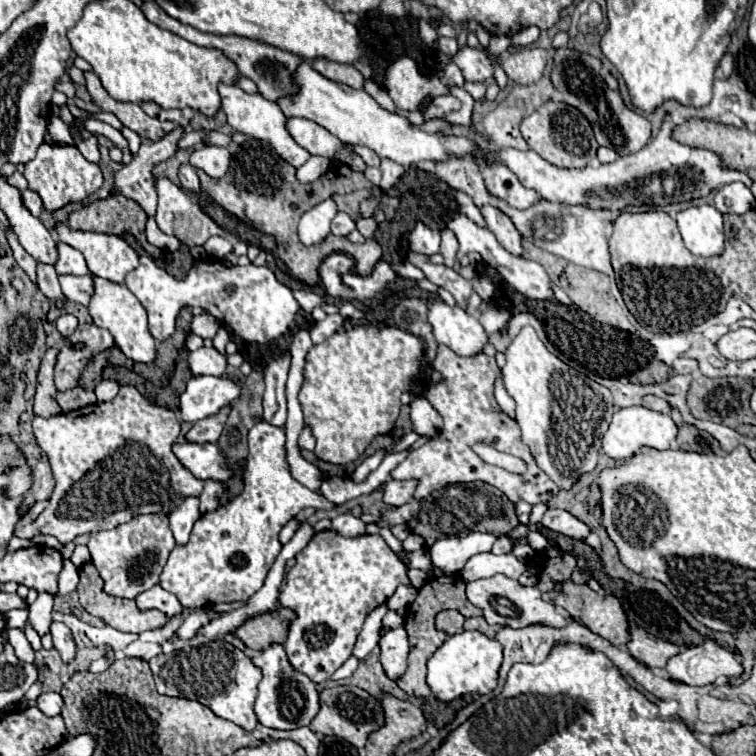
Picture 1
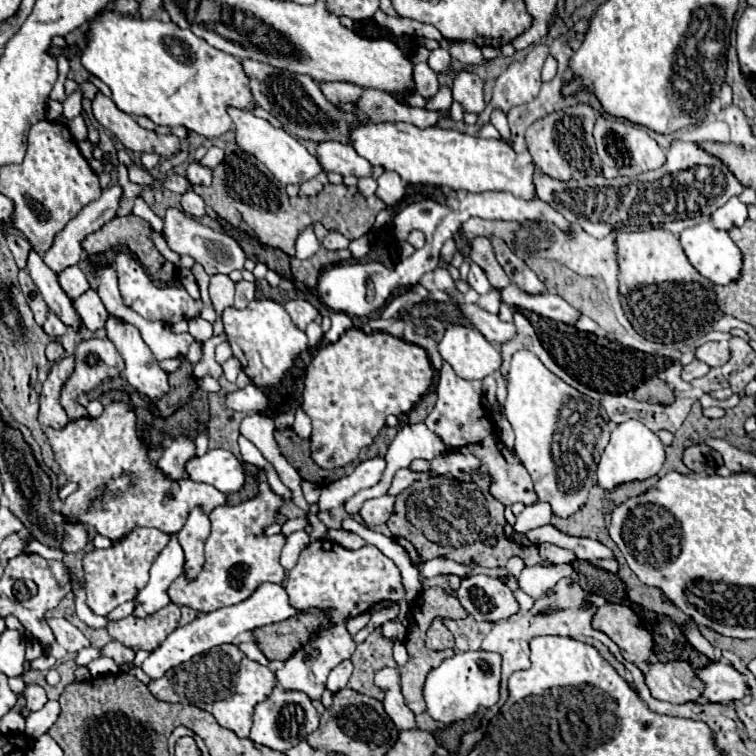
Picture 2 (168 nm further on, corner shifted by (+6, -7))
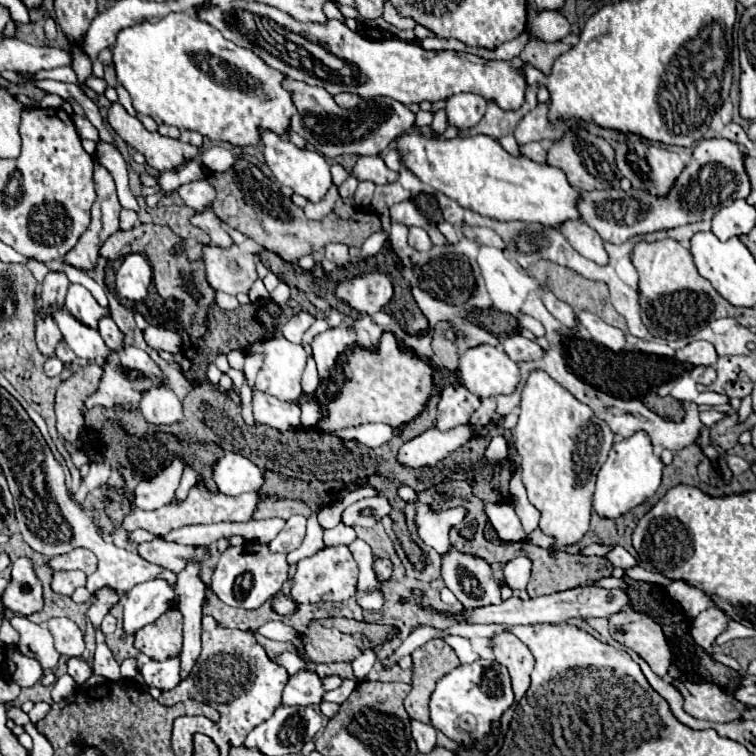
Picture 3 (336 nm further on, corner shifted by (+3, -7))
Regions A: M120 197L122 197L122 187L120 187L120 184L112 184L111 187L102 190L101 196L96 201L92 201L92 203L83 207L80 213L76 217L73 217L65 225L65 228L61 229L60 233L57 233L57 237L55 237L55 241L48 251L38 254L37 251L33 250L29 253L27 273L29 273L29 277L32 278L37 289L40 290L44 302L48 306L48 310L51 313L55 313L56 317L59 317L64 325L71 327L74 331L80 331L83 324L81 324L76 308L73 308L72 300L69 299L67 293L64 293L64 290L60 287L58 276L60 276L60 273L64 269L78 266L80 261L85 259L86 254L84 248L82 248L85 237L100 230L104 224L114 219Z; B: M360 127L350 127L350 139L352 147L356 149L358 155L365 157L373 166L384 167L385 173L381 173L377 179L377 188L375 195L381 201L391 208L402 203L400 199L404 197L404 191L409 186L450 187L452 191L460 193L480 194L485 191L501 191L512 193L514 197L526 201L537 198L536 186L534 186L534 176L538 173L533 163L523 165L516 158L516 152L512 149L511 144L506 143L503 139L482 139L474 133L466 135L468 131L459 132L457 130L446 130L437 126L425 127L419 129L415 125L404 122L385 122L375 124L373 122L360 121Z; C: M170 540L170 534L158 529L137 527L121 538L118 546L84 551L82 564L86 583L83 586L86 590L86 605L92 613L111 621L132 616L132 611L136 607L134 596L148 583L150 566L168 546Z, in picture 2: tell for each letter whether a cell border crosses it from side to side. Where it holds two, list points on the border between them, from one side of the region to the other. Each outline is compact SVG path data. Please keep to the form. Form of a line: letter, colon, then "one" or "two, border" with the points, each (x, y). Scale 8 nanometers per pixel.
A: two, border (41, 254), (43, 262), (57, 276)
B: two, border (385, 171), (394, 171), (409, 185)
C: two, border (132, 601), (128, 600), (118, 604), (105, 616)

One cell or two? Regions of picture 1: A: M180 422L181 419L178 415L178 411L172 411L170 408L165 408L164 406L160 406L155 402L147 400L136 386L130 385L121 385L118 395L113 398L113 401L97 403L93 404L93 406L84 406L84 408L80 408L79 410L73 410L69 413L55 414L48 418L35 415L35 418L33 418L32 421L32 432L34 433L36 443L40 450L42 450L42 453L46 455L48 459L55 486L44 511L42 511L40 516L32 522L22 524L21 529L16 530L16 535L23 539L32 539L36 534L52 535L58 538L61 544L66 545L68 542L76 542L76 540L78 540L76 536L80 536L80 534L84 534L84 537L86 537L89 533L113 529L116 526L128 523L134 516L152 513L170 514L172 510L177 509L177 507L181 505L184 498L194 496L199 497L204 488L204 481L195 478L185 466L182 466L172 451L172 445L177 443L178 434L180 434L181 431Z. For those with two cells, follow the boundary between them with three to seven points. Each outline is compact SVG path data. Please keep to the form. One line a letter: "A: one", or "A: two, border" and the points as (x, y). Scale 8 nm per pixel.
A: one

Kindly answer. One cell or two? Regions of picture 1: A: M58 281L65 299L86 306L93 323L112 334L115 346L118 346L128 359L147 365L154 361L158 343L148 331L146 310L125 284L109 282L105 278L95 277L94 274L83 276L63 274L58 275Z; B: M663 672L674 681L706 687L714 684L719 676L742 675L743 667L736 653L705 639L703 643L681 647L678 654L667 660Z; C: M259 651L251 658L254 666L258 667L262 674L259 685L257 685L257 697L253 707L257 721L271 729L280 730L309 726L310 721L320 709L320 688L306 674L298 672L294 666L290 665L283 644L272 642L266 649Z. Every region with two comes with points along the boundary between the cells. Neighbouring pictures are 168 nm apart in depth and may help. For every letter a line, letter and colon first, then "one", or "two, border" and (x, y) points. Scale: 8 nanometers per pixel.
A: two, border (91, 275), (93, 288), (87, 307)
B: one
C: one

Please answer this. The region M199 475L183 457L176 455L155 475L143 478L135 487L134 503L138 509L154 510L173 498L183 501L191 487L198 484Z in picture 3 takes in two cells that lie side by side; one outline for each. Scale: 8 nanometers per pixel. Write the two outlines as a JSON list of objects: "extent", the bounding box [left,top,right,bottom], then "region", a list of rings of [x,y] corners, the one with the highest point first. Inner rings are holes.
[{"extent":[135,455,186,510],"region":[[[176,455],[155,475],[143,478],[135,487],[135,506],[138,506],[138,509],[154,510],[175,498],[186,464],[183,457]]]},{"extent":[175,464,199,501],"region":[[[186,464],[184,467],[184,473],[181,476],[181,482],[175,494],[175,498],[178,501],[183,501],[186,498],[187,493],[191,487],[194,487],[195,484],[198,484],[199,475],[197,475],[197,471],[191,467],[191,465]]]}]

